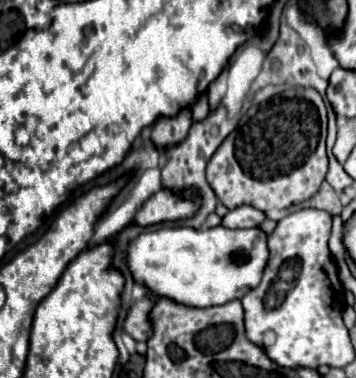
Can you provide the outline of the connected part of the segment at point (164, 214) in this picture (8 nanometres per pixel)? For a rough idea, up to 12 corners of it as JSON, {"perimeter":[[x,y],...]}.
{"perimeter":[[160,190],[144,202],[134,222],[150,226],[190,218],[194,194],[172,198]]}

